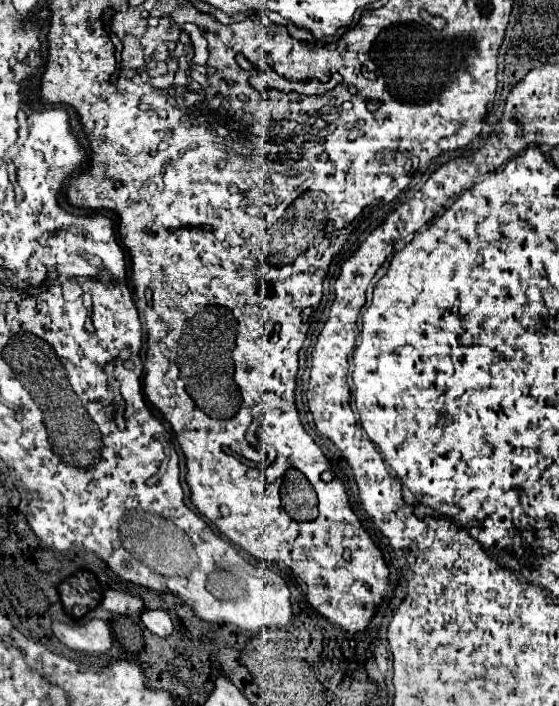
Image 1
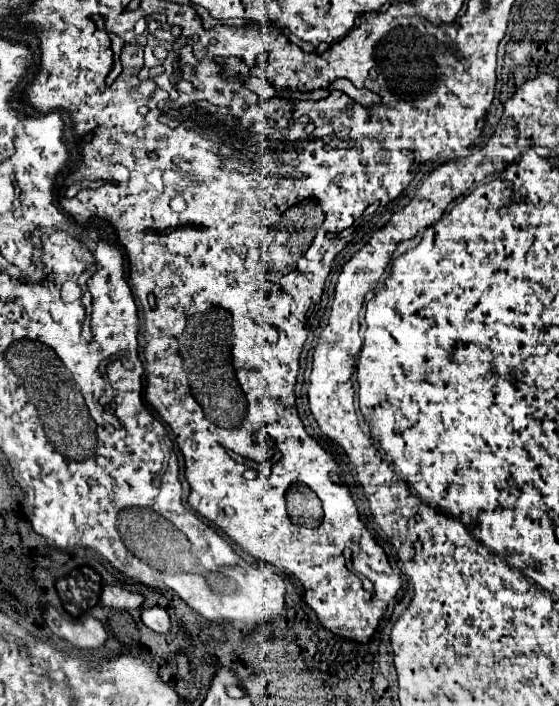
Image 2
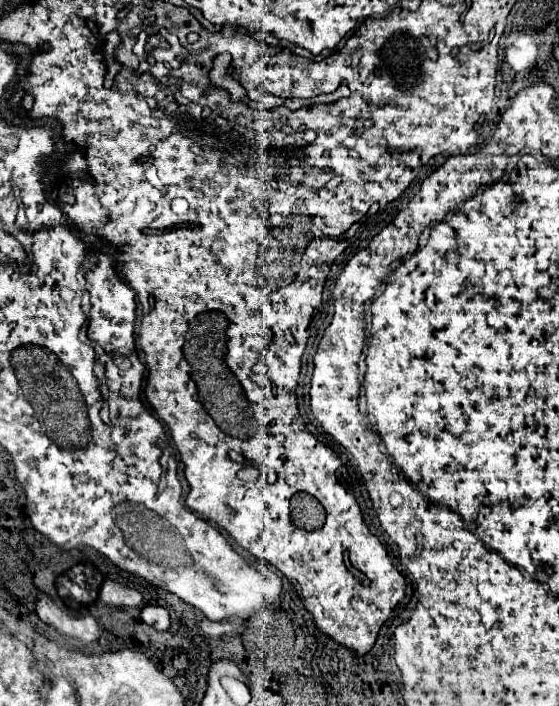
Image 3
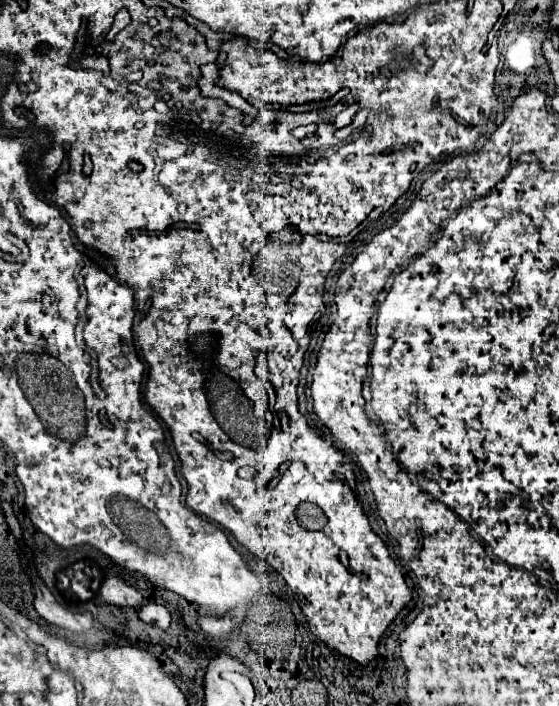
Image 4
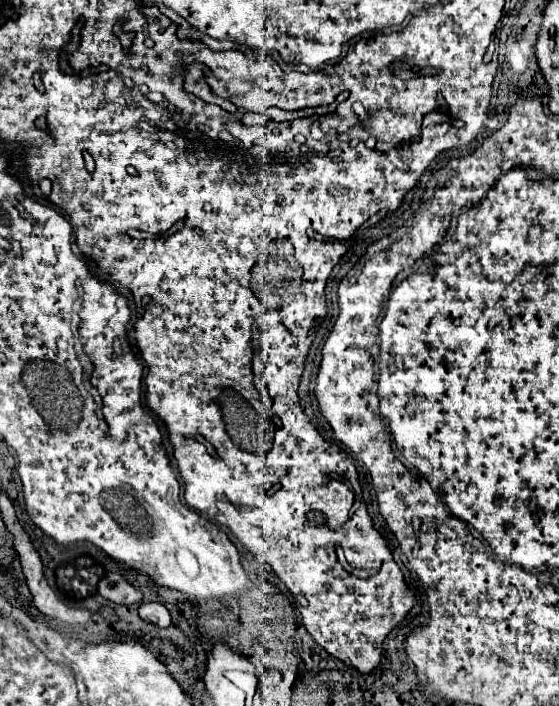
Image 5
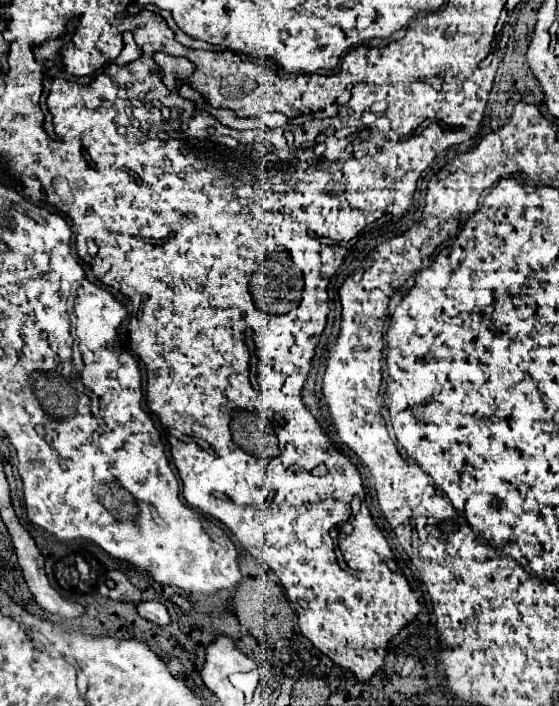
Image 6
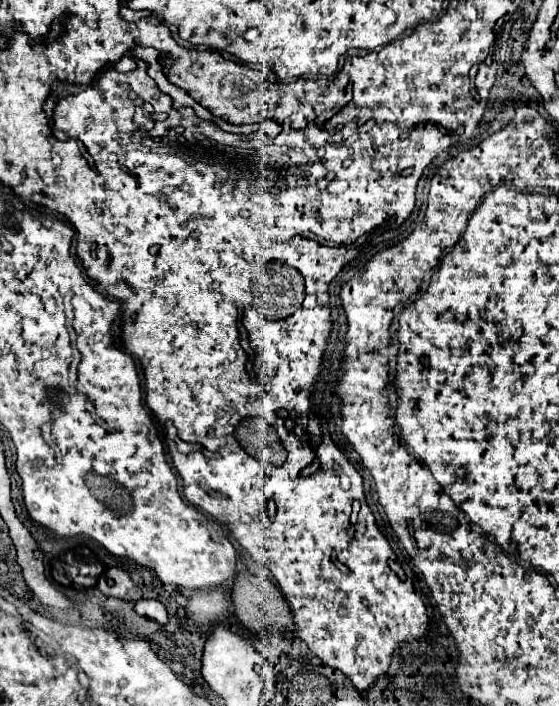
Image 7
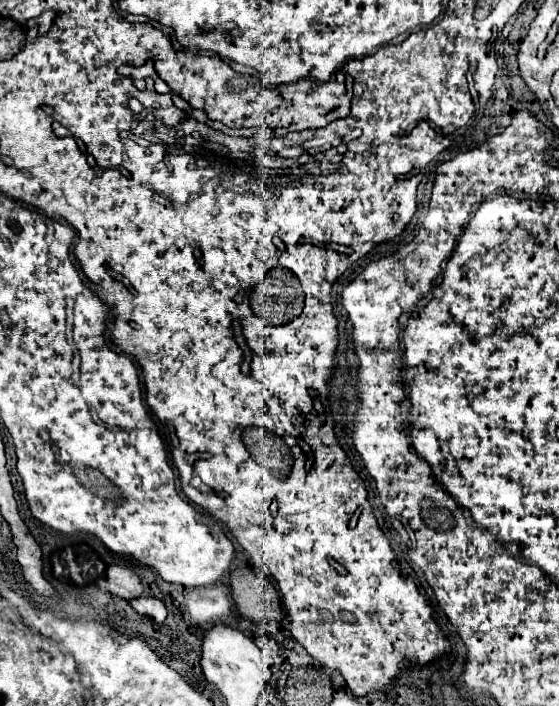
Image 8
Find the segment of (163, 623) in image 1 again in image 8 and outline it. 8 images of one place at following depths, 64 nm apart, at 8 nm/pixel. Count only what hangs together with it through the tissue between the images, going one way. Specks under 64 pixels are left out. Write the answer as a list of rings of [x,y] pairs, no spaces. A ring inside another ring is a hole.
[[[136,598],[136,600],[132,600],[130,604],[132,604],[132,608],[134,608],[138,614],[142,614],[142,616],[148,616],[148,618],[152,618],[152,620],[156,620],[156,622],[164,622],[164,620],[166,620],[166,608],[164,608],[164,604],[162,604],[160,600],[156,600],[156,598]]]

